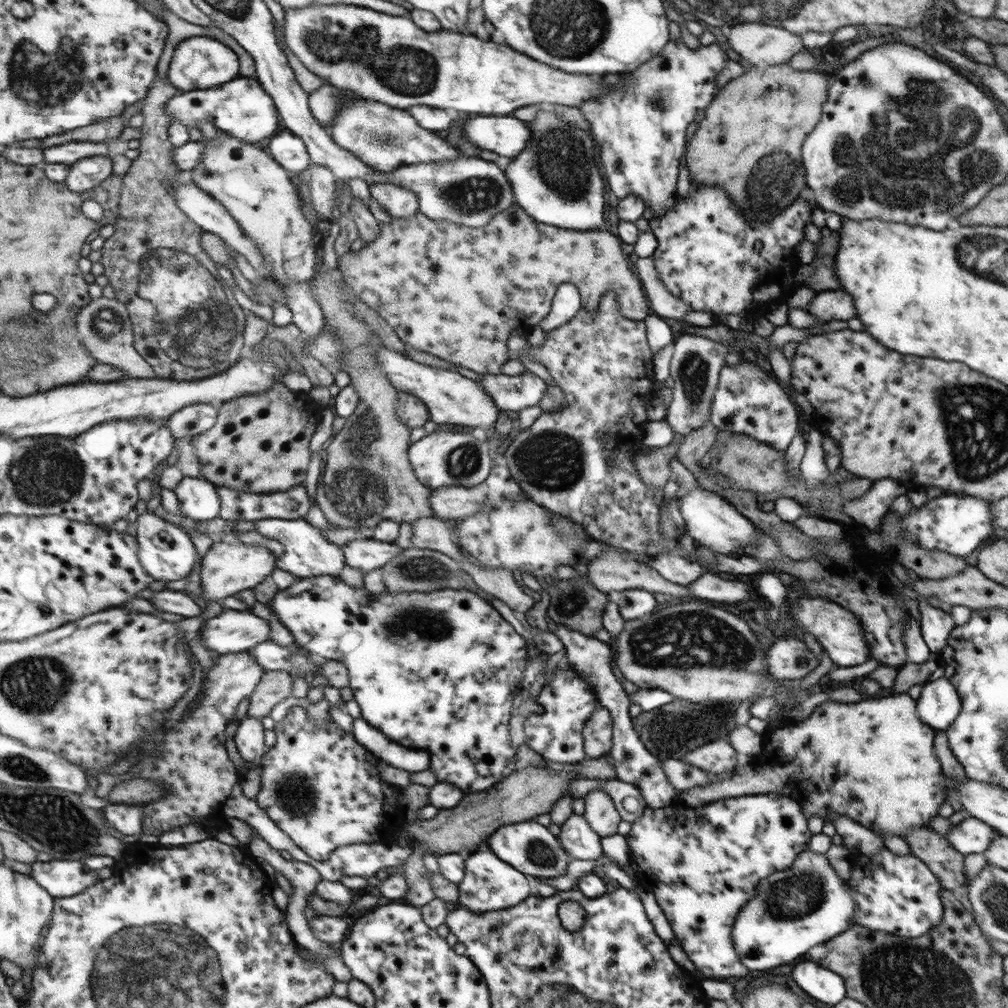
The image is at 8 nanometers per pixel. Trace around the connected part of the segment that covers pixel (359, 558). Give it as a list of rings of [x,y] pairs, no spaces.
[[[373,538],[355,539],[348,542],[342,549],[346,556],[347,565],[361,570],[363,574],[389,564],[403,551],[395,541],[383,542]]]

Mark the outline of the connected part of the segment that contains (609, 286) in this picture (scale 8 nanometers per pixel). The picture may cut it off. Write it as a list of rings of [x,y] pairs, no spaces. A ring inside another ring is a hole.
[[[517,203],[506,211],[499,212],[488,224],[483,228],[469,228],[469,226],[459,226],[453,224],[449,220],[443,222],[435,222],[431,218],[427,218],[425,214],[419,211],[413,218],[407,220],[399,220],[394,218],[391,224],[381,224],[381,231],[379,231],[378,239],[373,242],[367,243],[357,252],[349,251],[347,254],[338,257],[337,268],[340,270],[347,281],[349,287],[354,290],[355,295],[361,299],[365,304],[369,305],[373,310],[387,320],[387,322],[396,330],[396,333],[408,344],[415,347],[417,350],[429,352],[435,356],[447,359],[449,362],[467,367],[473,372],[479,374],[499,374],[503,360],[507,358],[507,348],[505,342],[509,338],[509,334],[513,330],[517,330],[525,338],[533,326],[537,326],[543,317],[550,311],[551,301],[553,300],[554,292],[557,290],[559,284],[569,282],[573,284],[578,291],[580,297],[580,308],[587,312],[596,312],[597,303],[601,295],[605,293],[615,293],[615,302],[618,304],[618,313],[623,317],[633,321],[642,321],[646,318],[649,307],[647,300],[643,296],[643,290],[639,288],[639,278],[629,270],[629,264],[623,256],[623,252],[619,250],[619,240],[609,234],[607,230],[601,231],[571,231],[564,230],[563,228],[551,227],[550,225],[540,224],[531,218],[529,214],[525,213]]]

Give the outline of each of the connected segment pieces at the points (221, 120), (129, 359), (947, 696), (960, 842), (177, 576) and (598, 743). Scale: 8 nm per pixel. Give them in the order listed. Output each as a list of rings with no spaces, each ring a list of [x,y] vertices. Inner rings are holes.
[[[241,77],[215,88],[183,91],[174,96],[166,106],[174,120],[187,128],[195,128],[197,122],[210,122],[217,130],[249,143],[264,144],[282,131],[281,116],[274,98],[255,77]]]
[[[103,297],[93,300],[79,312],[76,318],[76,328],[78,329],[78,335],[84,347],[99,363],[110,364],[122,370],[125,378],[158,377],[153,365],[149,364],[147,360],[143,358],[143,355],[139,354],[138,349],[135,348],[135,323],[132,322],[132,316],[130,315],[129,304],[127,302],[121,303],[117,301],[117,298],[109,300],[109,298]]]
[[[943,677],[921,685],[917,698],[917,715],[923,724],[944,731],[959,715],[961,701],[954,685]]]
[[[965,816],[959,823],[953,825],[946,834],[948,843],[963,856],[984,853],[992,844],[992,838],[998,834],[996,829],[987,826],[983,821]]]
[[[148,511],[137,518],[137,523],[136,537],[140,544],[140,561],[156,580],[163,580],[166,583],[181,580],[199,567],[201,562],[199,552],[197,552],[189,533],[181,530],[181,527],[177,527],[176,524],[169,523]]]
[[[600,707],[590,714],[583,728],[584,751],[587,758],[599,758],[607,754],[613,743],[611,736],[611,716]]]

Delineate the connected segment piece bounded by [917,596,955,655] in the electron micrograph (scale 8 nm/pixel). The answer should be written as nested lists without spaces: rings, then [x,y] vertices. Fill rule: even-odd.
[[[923,596],[917,599],[920,618],[920,634],[927,649],[938,654],[945,647],[951,630],[955,627],[948,612],[933,607]]]

